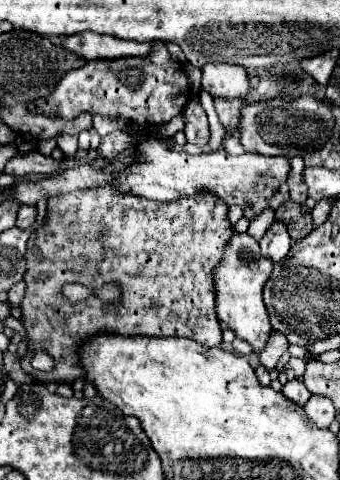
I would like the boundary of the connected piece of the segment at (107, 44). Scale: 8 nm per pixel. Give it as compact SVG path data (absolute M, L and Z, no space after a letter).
M79 33L63 41L63 47L85 59L119 59L119 57L147 57L151 43L123 41L111 35Z

